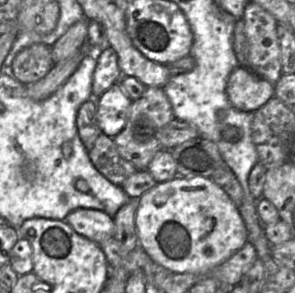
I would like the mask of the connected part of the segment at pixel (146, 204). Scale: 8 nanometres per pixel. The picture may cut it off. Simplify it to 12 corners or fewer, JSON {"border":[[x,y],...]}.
{"border":[[210,177],[139,198],[139,244],[172,272],[207,274],[248,241]]}

